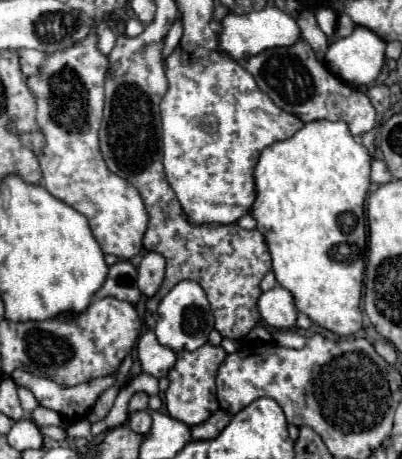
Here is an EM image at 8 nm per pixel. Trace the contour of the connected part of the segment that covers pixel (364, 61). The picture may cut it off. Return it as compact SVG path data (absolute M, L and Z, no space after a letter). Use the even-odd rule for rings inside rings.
M354 28L346 38L340 38L328 46L326 66L328 70L346 84L356 88L372 84L384 62L386 42L370 32L368 28Z

